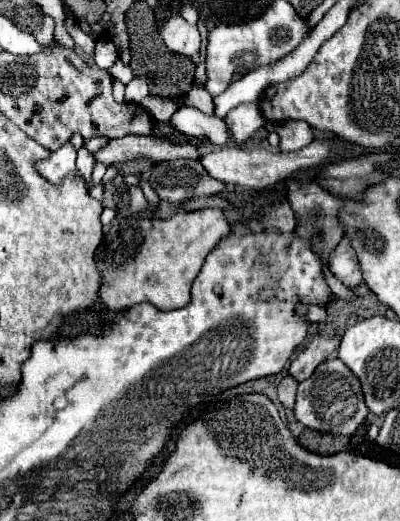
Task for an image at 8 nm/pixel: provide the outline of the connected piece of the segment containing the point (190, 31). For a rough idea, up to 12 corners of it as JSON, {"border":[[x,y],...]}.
{"border":[[180,16],[162,22],[160,38],[174,54],[200,50],[198,28]]}

